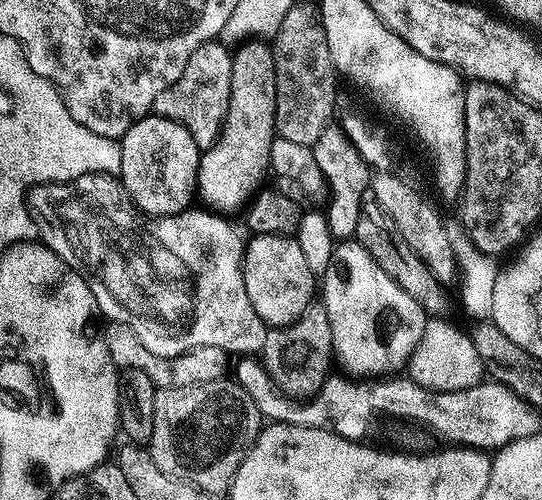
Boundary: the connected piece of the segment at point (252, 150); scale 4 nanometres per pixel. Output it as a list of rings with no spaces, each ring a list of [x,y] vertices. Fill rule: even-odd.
[[[251,37],[233,48],[230,60],[232,89],[228,113],[218,142],[201,152],[196,188],[197,198],[203,199],[207,208],[222,213],[232,210],[237,203],[249,200],[259,188],[258,182],[270,171],[270,150],[276,138],[276,65],[273,46],[265,38]]]

